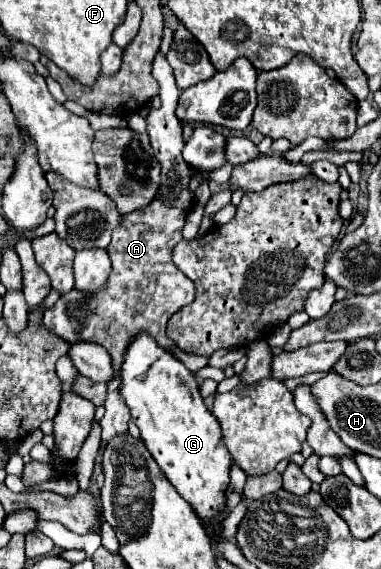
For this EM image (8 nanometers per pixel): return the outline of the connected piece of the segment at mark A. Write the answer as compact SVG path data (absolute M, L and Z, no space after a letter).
M157 54L153 62L153 76L161 88L161 108L149 110L145 120L151 148L157 162L161 164L161 192L157 192L157 200L153 200L149 208L141 208L141 212L121 216L121 224L113 230L113 238L109 242L109 258L113 262L113 270L105 288L87 298L83 292L73 288L65 296L61 296L53 308L45 310L43 318L45 328L55 332L69 344L93 342L103 346L111 354L115 377L107 383L107 392L118 389L125 350L129 342L133 342L133 338L141 332L151 332L157 344L171 352L175 344L165 336L167 320L195 298L195 284L185 278L171 260L171 250L183 238L181 230L185 224L185 216L193 206L193 194L189 190L191 168L181 158L185 142L181 138L181 120L175 116L181 90L175 86L173 70L161 54Z

